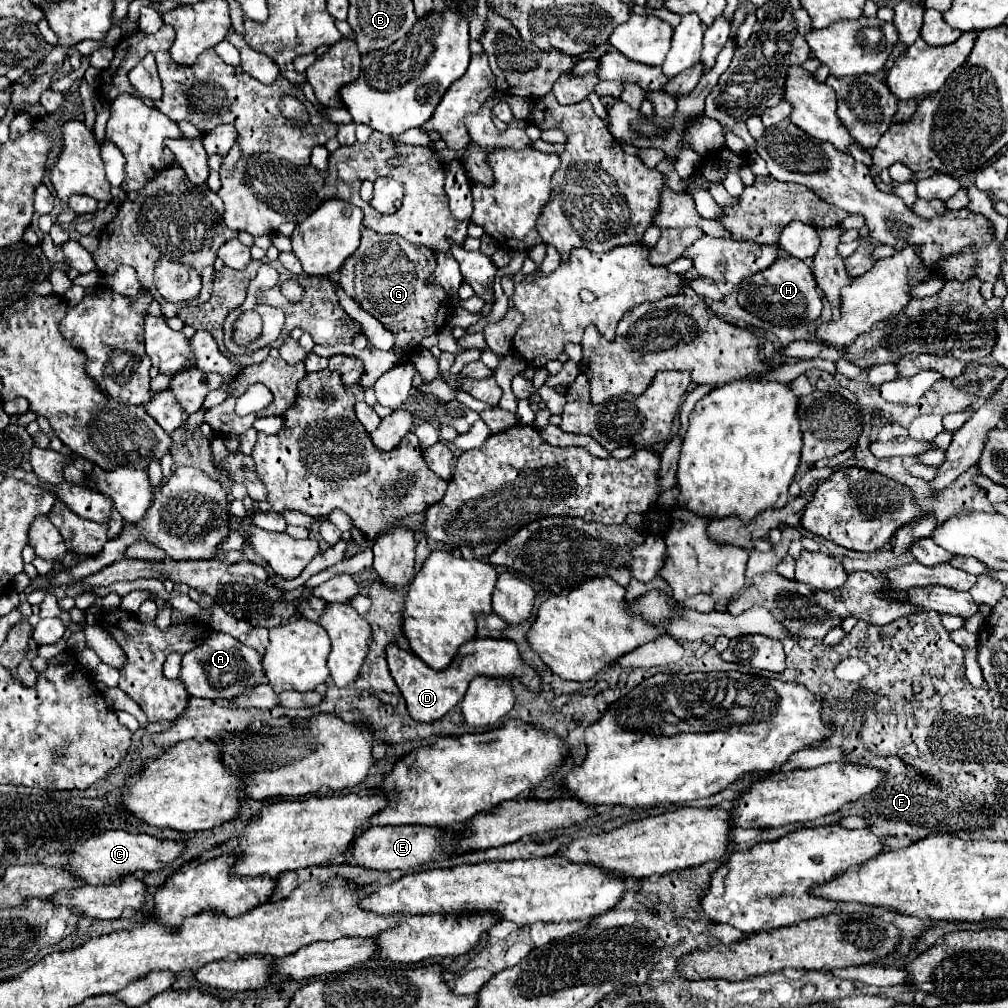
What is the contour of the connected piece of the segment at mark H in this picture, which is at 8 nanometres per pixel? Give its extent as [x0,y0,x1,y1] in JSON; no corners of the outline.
[737,257,821,327]

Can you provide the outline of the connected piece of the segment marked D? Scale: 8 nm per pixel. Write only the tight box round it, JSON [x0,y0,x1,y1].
[387,639,541,721]

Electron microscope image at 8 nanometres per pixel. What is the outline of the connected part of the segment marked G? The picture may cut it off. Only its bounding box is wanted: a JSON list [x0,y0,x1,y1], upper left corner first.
[339,229,449,357]

